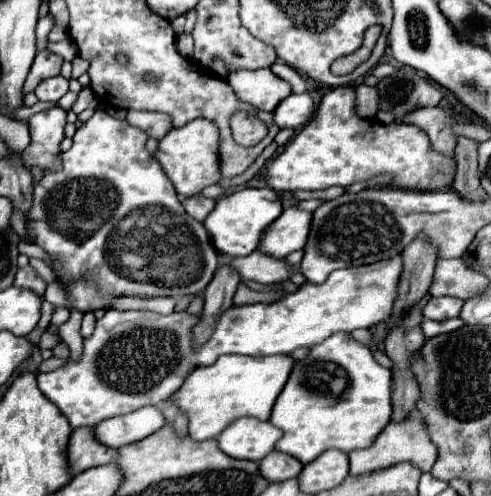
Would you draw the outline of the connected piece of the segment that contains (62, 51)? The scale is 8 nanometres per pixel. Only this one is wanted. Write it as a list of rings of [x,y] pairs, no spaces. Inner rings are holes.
[[[66,38],[66,40],[62,40],[62,42],[48,44],[48,50],[54,52],[54,54],[60,54],[60,56],[62,56],[64,60],[68,60],[68,62],[72,62],[72,60],[76,58],[76,44],[74,44],[70,38]]]

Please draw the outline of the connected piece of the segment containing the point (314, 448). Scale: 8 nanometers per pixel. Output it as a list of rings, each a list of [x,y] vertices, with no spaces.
[[[336,332],[334,336],[328,336],[322,344],[312,346],[304,360],[298,360],[294,364],[284,390],[276,398],[272,416],[268,420],[270,424],[274,424],[284,432],[276,444],[276,450],[298,458],[302,464],[308,464],[330,448],[336,448],[346,454],[356,448],[366,448],[368,444],[374,442],[378,432],[382,432],[382,428],[390,422],[392,414],[390,386],[392,386],[392,372],[380,366],[372,358],[372,352],[360,342],[356,342],[352,334]]]

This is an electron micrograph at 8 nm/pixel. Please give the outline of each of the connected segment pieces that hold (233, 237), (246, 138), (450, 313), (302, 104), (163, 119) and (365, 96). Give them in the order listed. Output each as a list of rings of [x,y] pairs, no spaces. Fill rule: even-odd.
[[[242,188],[220,198],[214,210],[210,212],[210,216],[206,216],[204,226],[212,238],[214,248],[220,254],[236,258],[236,256],[248,256],[250,252],[254,252],[262,230],[268,224],[272,224],[280,214],[282,214],[282,204],[278,200],[278,194],[272,188]]]
[[[236,112],[232,116],[232,134],[238,144],[252,146],[266,136],[266,124],[252,114]]]
[[[442,296],[442,298],[430,298],[426,302],[426,306],[422,308],[422,314],[424,318],[428,320],[450,320],[450,318],[456,318],[462,310],[462,304],[464,300],[460,298],[454,298],[454,296]]]
[[[292,94],[274,110],[274,124],[278,128],[298,128],[304,126],[314,112],[314,102],[310,94]]]
[[[128,110],[126,116],[128,124],[140,128],[142,132],[146,132],[150,138],[164,138],[166,132],[172,128],[170,116],[162,114],[162,112],[138,112],[138,110]]]
[[[360,84],[356,86],[356,98],[358,98],[358,114],[362,118],[376,118],[380,110],[380,94],[376,88]]]

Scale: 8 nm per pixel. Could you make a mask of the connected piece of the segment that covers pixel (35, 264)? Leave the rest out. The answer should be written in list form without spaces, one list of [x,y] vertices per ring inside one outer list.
[[[30,259],[29,264],[34,268],[34,270],[39,274],[39,276],[46,282],[46,284],[51,283],[55,280],[55,275],[53,271],[44,262],[37,261],[36,259]]]

